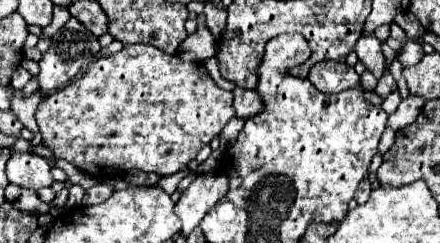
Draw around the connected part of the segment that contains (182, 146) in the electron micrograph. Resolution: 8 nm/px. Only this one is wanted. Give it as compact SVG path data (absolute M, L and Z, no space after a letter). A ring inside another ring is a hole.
M139 43L125 45L123 51L93 61L81 77L43 99L35 111L35 119L43 143L53 151L53 155L93 177L117 175L131 169L173 175L185 171L187 163L195 159L199 149L221 133L227 121L235 115L231 101L233 93L215 85L203 61L183 61L153 45Z

